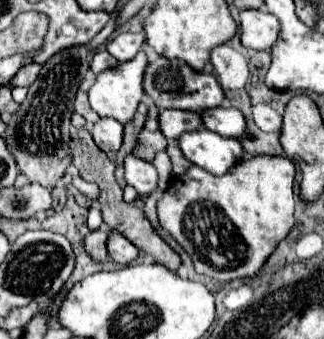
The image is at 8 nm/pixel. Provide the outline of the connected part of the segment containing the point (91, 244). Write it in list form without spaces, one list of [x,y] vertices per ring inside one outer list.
[[[100,229],[90,231],[90,233],[86,235],[84,245],[86,245],[86,251],[90,253],[90,257],[92,257],[94,261],[108,261],[108,251],[106,251],[108,235],[110,235],[110,233],[100,231]]]

